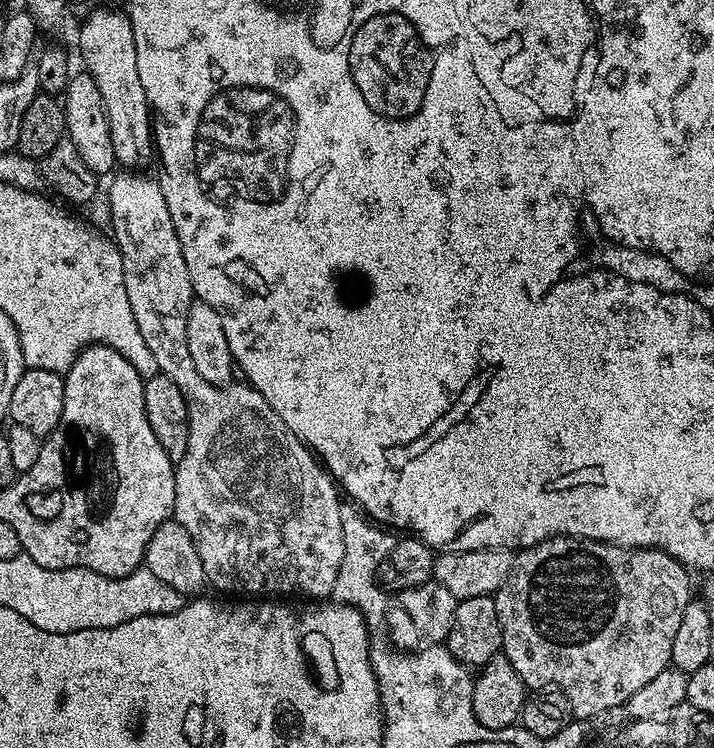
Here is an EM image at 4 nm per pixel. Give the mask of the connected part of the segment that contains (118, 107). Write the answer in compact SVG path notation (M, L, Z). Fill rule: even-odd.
M101 6L83 17L79 25L78 55L84 59L83 71L92 75L102 93L117 165L124 170L147 169L144 167L154 160L154 125L146 90L142 90L142 78L138 78L138 50L134 46L134 30L127 11Z

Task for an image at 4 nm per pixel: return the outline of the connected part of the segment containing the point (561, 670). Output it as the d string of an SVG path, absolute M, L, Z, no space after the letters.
M552 536L529 548L519 549L513 555L510 574L506 582L495 592L498 606L498 626L502 630L500 643L502 654L510 658L510 666L518 670L525 689L555 690L561 692L570 702L570 710L577 720L600 718L603 712L611 708L627 705L629 698L638 694L642 686L648 685L656 675L662 674L672 663L674 637L678 631L678 622L682 622L682 610L686 610L688 601L693 599L692 580L689 569L679 564L673 556L659 552L657 548L623 548L617 544L607 544L601 540L582 540L575 536Z

